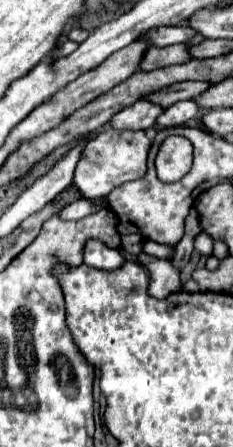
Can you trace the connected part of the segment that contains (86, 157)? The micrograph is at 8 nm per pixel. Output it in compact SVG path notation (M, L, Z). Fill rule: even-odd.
M106 124L104 128L100 128L98 136L84 146L74 170L74 184L86 198L108 196L116 186L138 180L146 174L146 158L150 148L152 142L144 130L116 130Z

